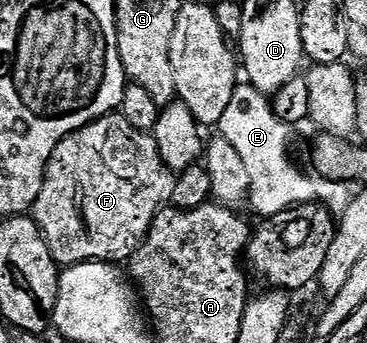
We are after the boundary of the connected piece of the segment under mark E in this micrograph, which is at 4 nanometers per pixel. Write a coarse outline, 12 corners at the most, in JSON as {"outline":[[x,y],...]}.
{"outline":[[238,82],[219,124],[258,216],[301,203],[340,213],[344,183],[300,171],[290,124]]}

